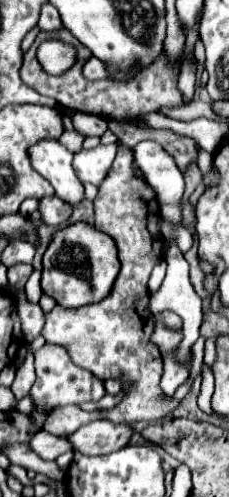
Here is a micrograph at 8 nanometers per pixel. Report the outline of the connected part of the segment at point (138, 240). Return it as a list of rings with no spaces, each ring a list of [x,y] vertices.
[[[127,146],[117,148],[115,162],[105,176],[105,182],[99,186],[99,194],[95,198],[95,226],[99,230],[107,230],[119,248],[121,272],[115,280],[111,294],[89,306],[79,308],[63,308],[55,306],[49,314],[45,314],[45,326],[41,336],[47,344],[63,346],[71,360],[95,374],[99,380],[117,378],[123,384],[123,400],[117,404],[117,410],[97,410],[97,412],[83,412],[83,410],[69,410],[69,406],[57,408],[45,422],[45,430],[53,436],[69,436],[83,424],[95,420],[109,420],[109,422],[157,422],[167,416],[177,404],[163,402],[159,380],[163,372],[161,354],[157,358],[157,346],[151,342],[153,334],[153,314],[149,312],[149,276],[153,266],[157,266],[163,258],[165,238],[157,228],[159,206],[153,194],[153,188],[135,174],[133,170],[133,150]]]

